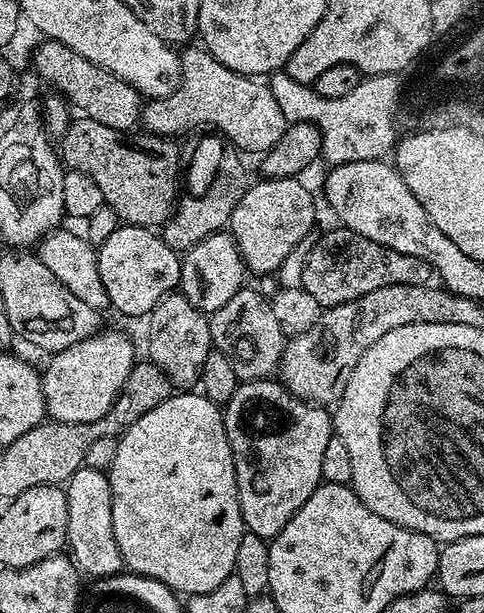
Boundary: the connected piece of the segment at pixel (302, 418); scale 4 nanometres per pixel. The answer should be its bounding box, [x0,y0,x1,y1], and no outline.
[224,377,334,540]

